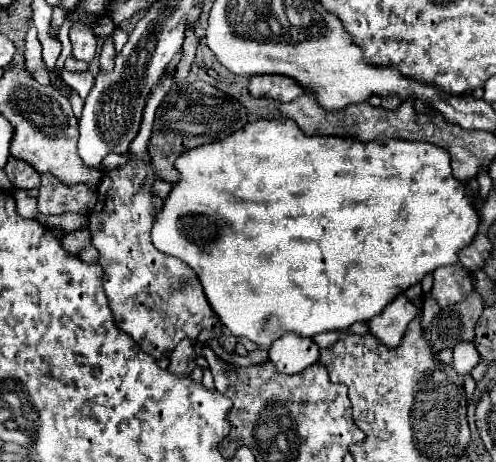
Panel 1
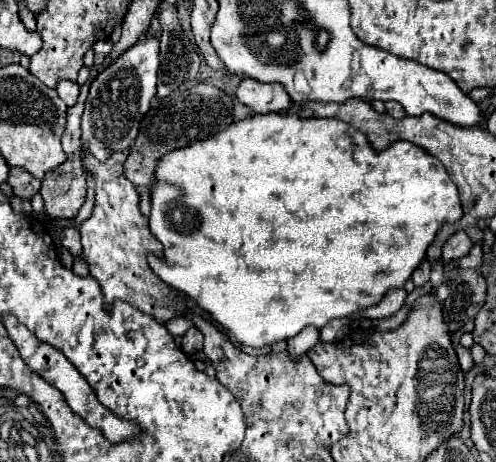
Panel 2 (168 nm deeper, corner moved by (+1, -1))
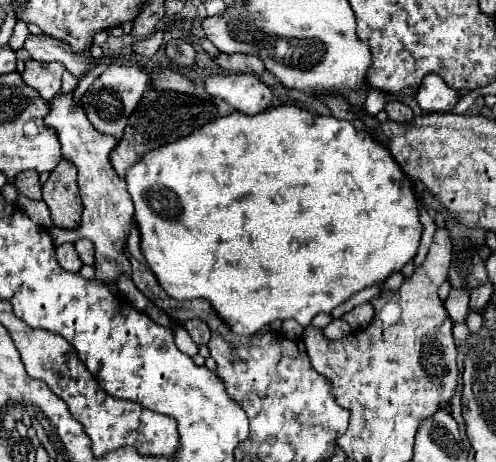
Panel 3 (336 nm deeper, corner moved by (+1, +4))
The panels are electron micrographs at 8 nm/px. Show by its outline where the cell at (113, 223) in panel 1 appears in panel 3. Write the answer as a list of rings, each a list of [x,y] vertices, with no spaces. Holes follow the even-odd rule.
[[[74,90],[68,94],[58,92],[48,106],[50,110],[44,118],[44,124],[56,132],[62,144],[62,158],[74,164],[78,170],[78,188],[84,206],[82,222],[76,230],[50,228],[50,236],[56,246],[60,246],[62,242],[74,242],[74,236],[92,240],[96,248],[96,278],[102,282],[116,282],[122,272],[130,274],[130,262],[122,248],[126,246],[126,230],[130,230],[134,216],[134,204],[128,196],[126,182],[118,178],[108,158],[112,148],[116,146],[116,138],[102,136],[100,132],[96,132],[96,128],[92,128],[82,106],[74,100]]]

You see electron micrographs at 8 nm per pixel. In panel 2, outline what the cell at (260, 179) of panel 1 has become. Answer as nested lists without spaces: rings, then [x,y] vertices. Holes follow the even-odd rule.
[[[266,113],[254,115],[244,121],[236,121],[226,131],[206,141],[192,143],[190,147],[176,149],[160,159],[156,167],[156,183],[152,185],[150,231],[164,245],[164,259],[156,259],[150,255],[148,263],[166,285],[196,301],[196,305],[208,311],[224,329],[228,329],[238,343],[250,347],[264,347],[292,339],[308,325],[322,329],[332,319],[352,317],[354,313],[360,313],[380,303],[384,293],[388,293],[390,289],[404,287],[404,283],[420,267],[428,247],[436,239],[438,229],[444,225],[458,225],[460,219],[462,207],[458,201],[458,189],[454,181],[448,177],[444,165],[440,165],[440,161],[436,161],[436,157],[432,157],[430,153],[424,153],[424,149],[420,149],[418,145],[412,145],[410,141],[394,141],[386,149],[376,151],[368,145],[366,137],[354,135],[354,127],[344,121],[300,119],[296,115]]]

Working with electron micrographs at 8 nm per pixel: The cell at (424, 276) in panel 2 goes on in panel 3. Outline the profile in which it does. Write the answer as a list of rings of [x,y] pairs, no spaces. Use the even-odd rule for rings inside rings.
[[[420,208],[420,224],[422,224],[422,238],[420,238],[418,254],[416,254],[416,258],[414,258],[414,264],[416,264],[416,266],[420,266],[420,264],[424,262],[426,252],[428,252],[428,248],[430,248],[430,244],[432,244],[432,236],[434,236],[434,232],[436,232],[436,224],[434,224],[434,220],[430,218],[430,214],[426,212],[426,208]]]

